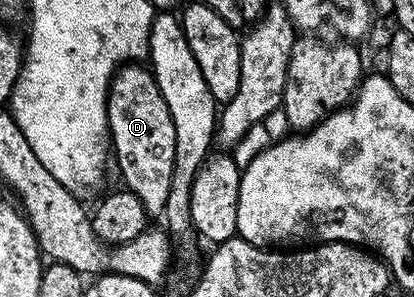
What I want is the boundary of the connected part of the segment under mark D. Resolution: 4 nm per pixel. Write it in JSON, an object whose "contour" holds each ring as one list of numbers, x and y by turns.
{"contour":[[128,63,115,72,111,79,111,92,107,94,107,127,113,161,119,164,119,173,123,176,122,184,141,199,141,207,145,207,148,218,162,218,169,199,169,183,173,179,173,151,177,148,177,135,173,131,173,115,169,115,169,107,165,107,165,99,150,68]]}

